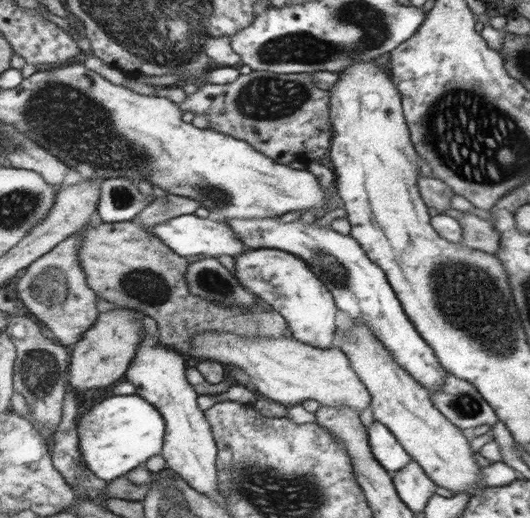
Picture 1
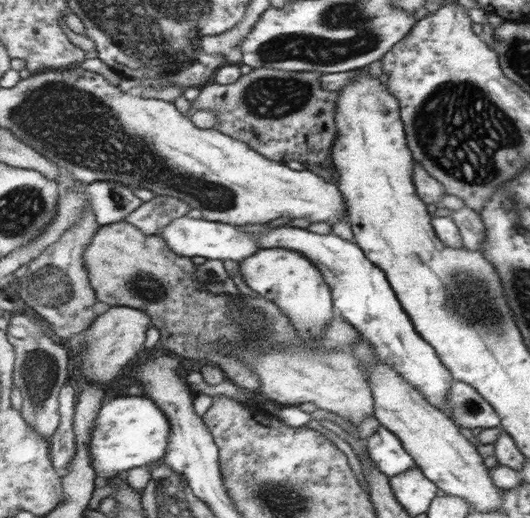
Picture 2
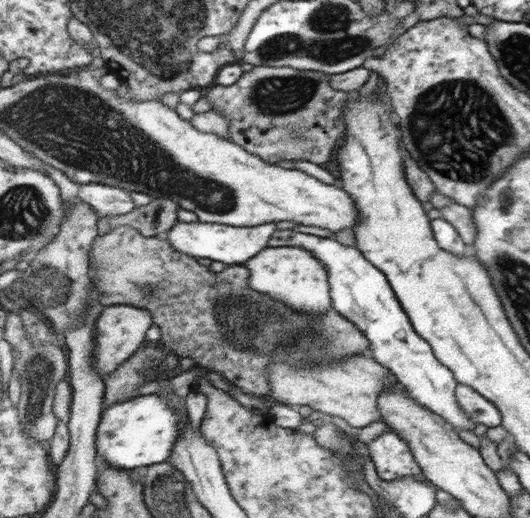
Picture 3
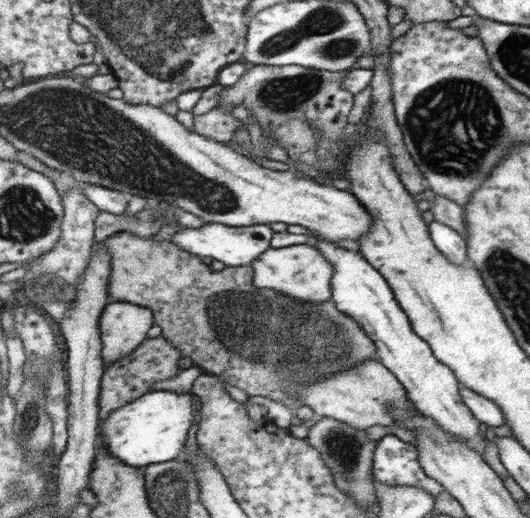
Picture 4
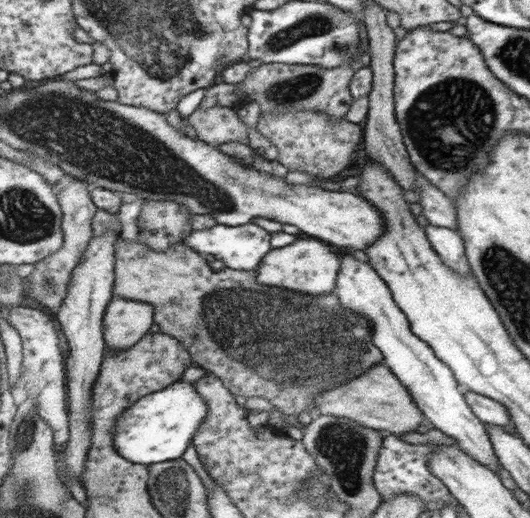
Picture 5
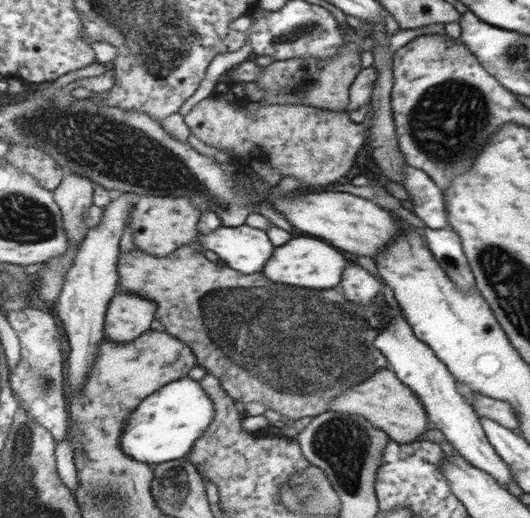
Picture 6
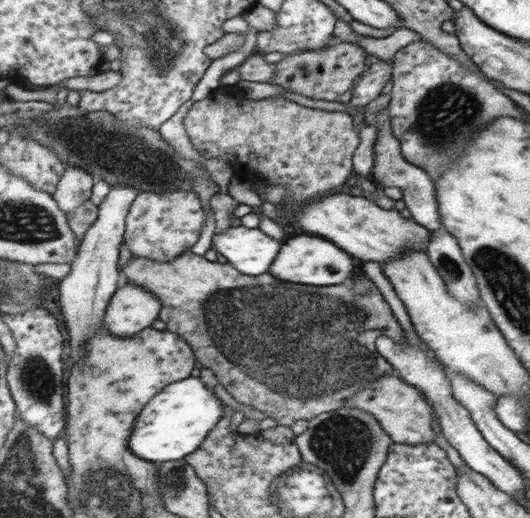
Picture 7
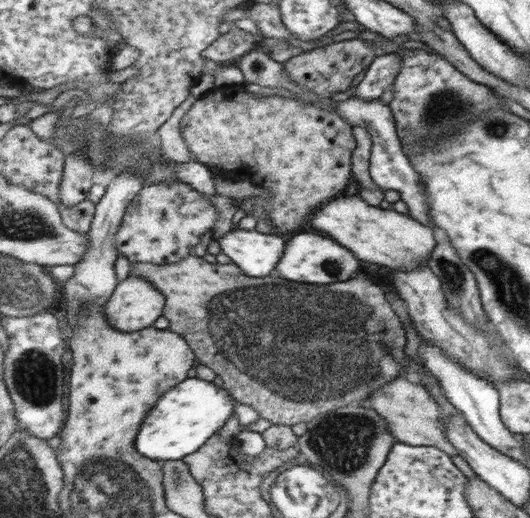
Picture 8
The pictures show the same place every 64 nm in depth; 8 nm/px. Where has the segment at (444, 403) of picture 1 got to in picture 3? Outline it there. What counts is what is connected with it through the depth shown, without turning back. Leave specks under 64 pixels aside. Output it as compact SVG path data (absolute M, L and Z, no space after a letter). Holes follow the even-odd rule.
M458 384L456 396L463 411L477 424L486 424L488 427L500 426L502 414L497 406L484 398L479 391L471 386Z

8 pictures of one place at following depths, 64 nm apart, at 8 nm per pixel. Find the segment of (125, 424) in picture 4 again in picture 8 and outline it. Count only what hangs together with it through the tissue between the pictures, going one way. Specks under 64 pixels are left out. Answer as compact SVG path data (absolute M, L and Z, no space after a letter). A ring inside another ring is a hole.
M196 376L167 392L153 410L149 414L152 418L143 425L136 448L152 460L185 460L199 453L228 424L228 418L234 414L234 397L226 387L220 388Z

